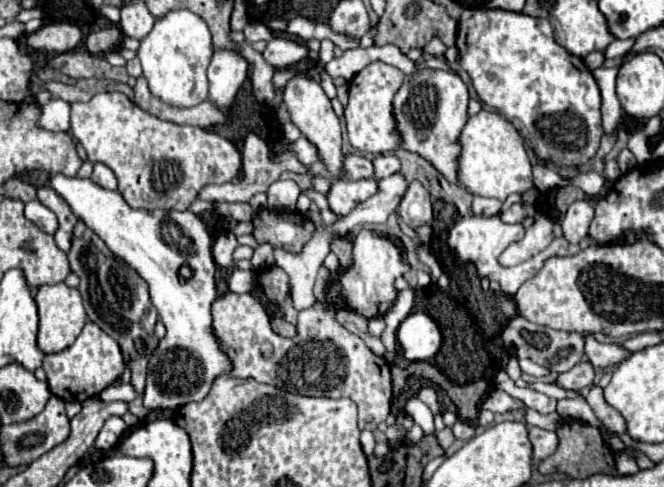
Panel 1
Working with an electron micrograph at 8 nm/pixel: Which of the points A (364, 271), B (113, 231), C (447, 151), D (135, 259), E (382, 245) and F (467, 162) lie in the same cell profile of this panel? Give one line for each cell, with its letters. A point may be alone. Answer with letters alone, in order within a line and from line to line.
A E
B D
C
F

